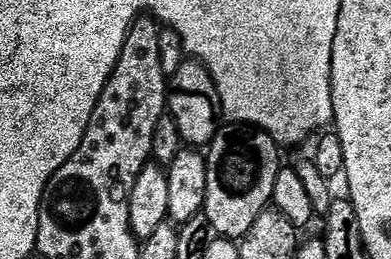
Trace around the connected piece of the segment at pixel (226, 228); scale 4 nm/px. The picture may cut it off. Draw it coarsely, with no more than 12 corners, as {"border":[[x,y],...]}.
{"border":[[241,123],[204,153],[204,212],[217,236],[245,237],[267,210],[278,142]]}

